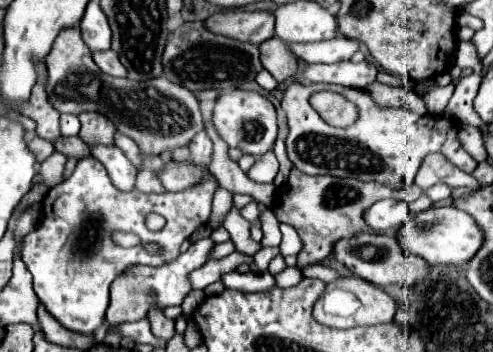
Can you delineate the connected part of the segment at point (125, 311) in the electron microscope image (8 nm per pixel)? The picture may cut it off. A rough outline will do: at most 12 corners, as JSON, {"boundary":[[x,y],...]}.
{"boundary":[[190,245],[170,265],[134,265],[110,287],[110,325],[152,305],[180,305],[214,249]]}

